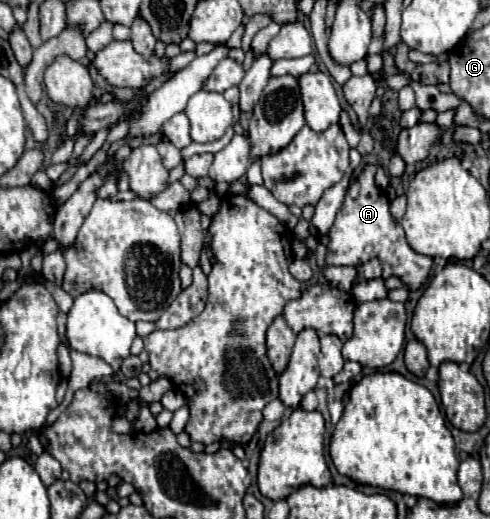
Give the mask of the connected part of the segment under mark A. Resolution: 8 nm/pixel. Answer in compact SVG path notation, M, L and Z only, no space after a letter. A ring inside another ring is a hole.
M366 164L358 178L350 184L346 200L336 216L336 222L332 224L328 232L328 246L326 246L326 264L328 266L358 266L362 262L368 262L370 258L382 258L382 278L398 276L408 290L418 290L430 274L432 268L432 258L414 252L410 246L406 246L406 236L402 226L392 218L390 212L390 200L384 190L380 190L374 182L376 174L376 164ZM398 252L398 260L396 258ZM404 258L404 260L402 260ZM420 274L426 276L422 278Z

